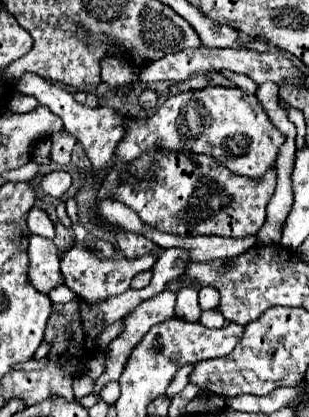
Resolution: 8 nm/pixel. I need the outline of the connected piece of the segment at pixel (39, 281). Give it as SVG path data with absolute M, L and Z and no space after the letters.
M32 235L28 245L28 259L30 259L28 277L38 291L48 293L52 287L64 281L60 275L60 255L54 241L40 235Z

